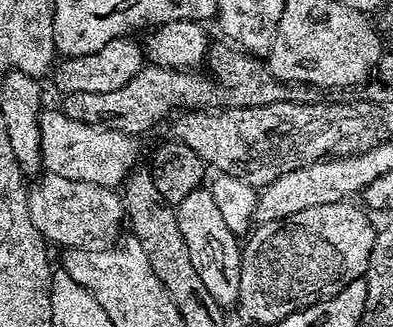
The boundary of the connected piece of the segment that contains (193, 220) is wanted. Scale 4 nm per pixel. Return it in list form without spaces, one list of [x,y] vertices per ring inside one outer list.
[[[203,186],[188,194],[188,198],[176,207],[175,216],[180,234],[184,234],[184,243],[188,246],[188,258],[192,258],[192,266],[196,266],[196,274],[200,274],[204,287],[210,291],[212,298],[216,298],[218,305],[227,310],[233,309],[240,298],[242,248],[239,237],[228,230],[209,187]]]

